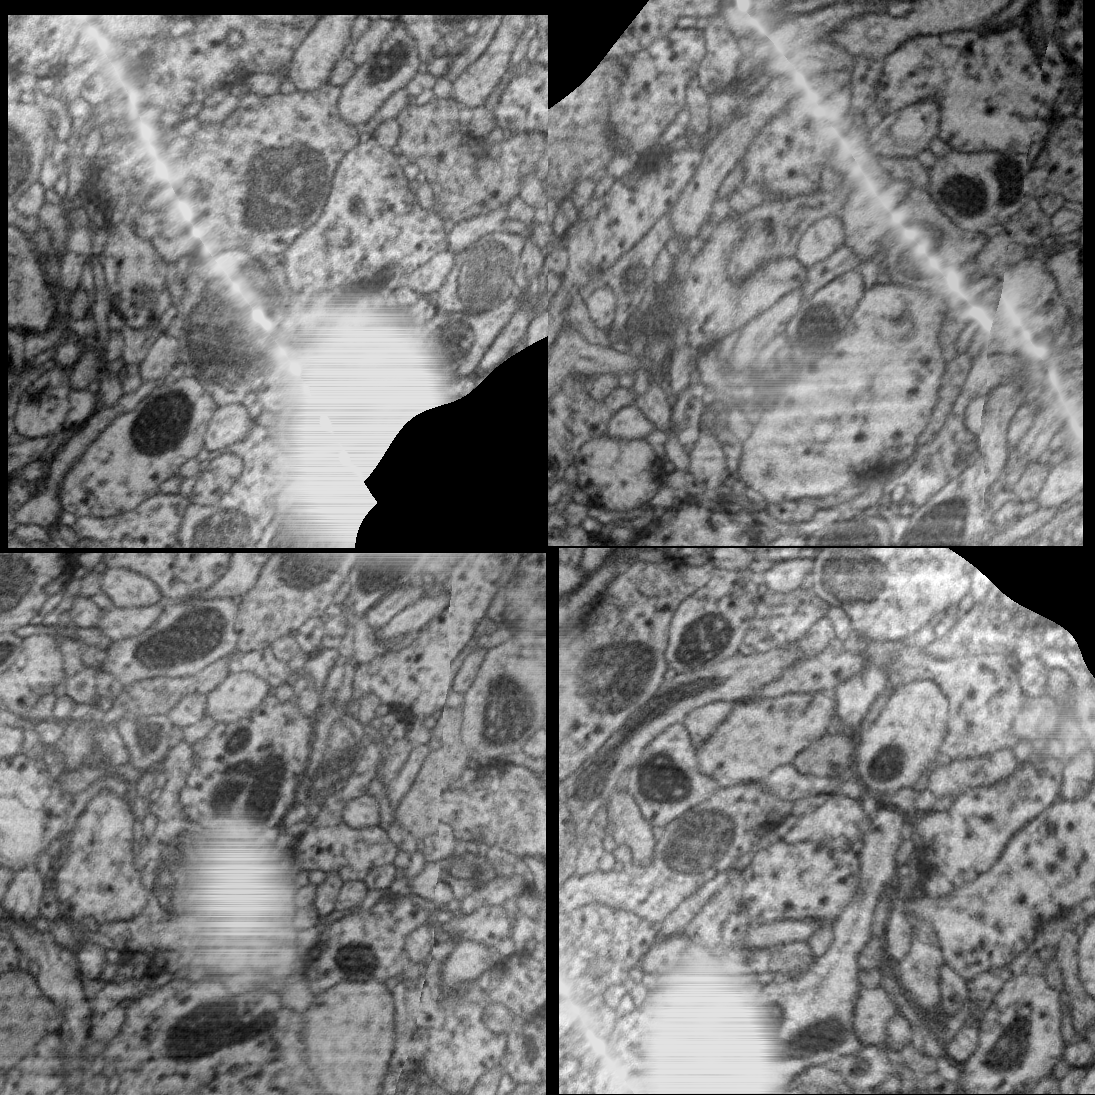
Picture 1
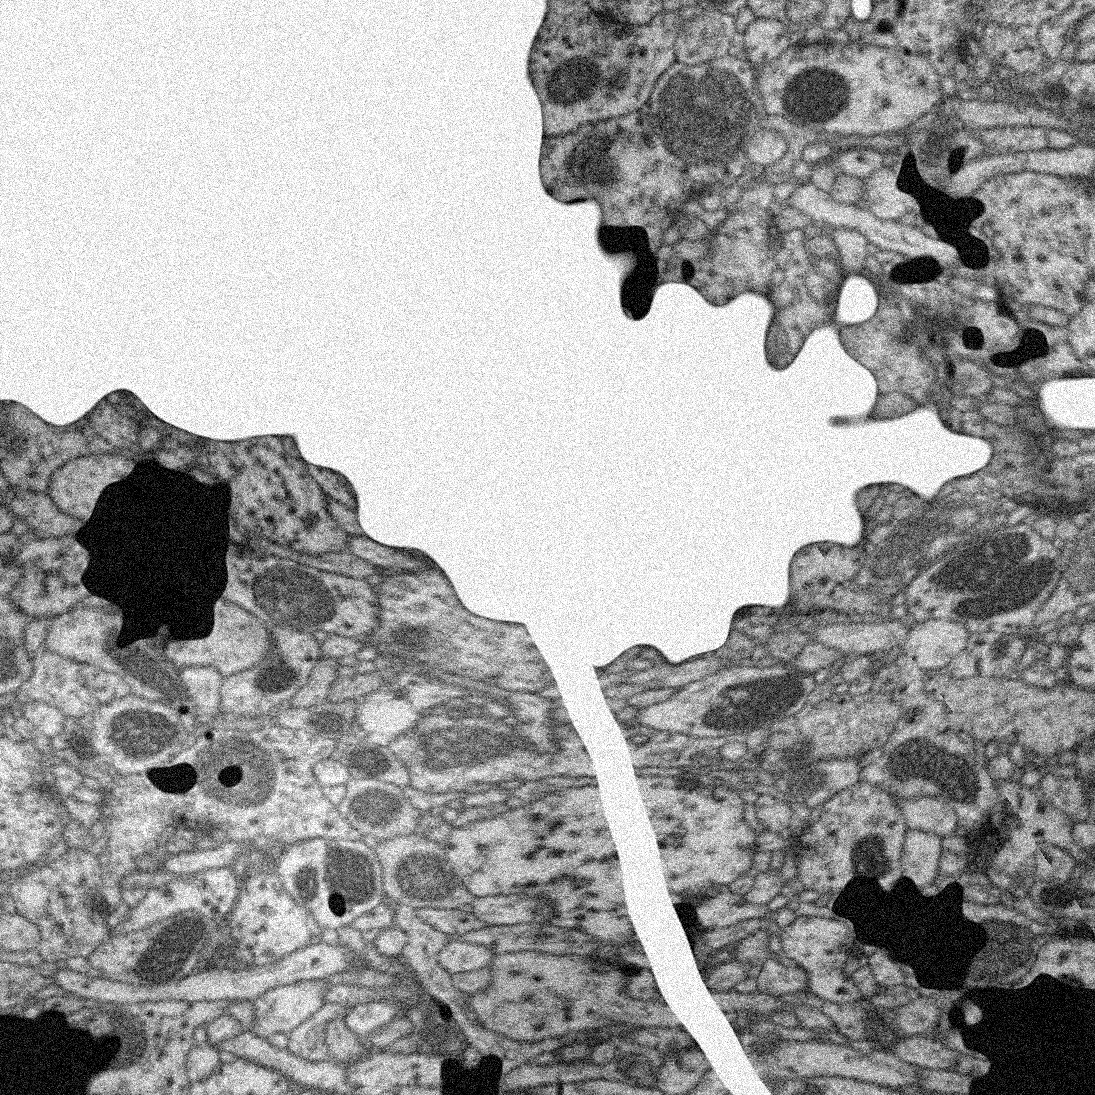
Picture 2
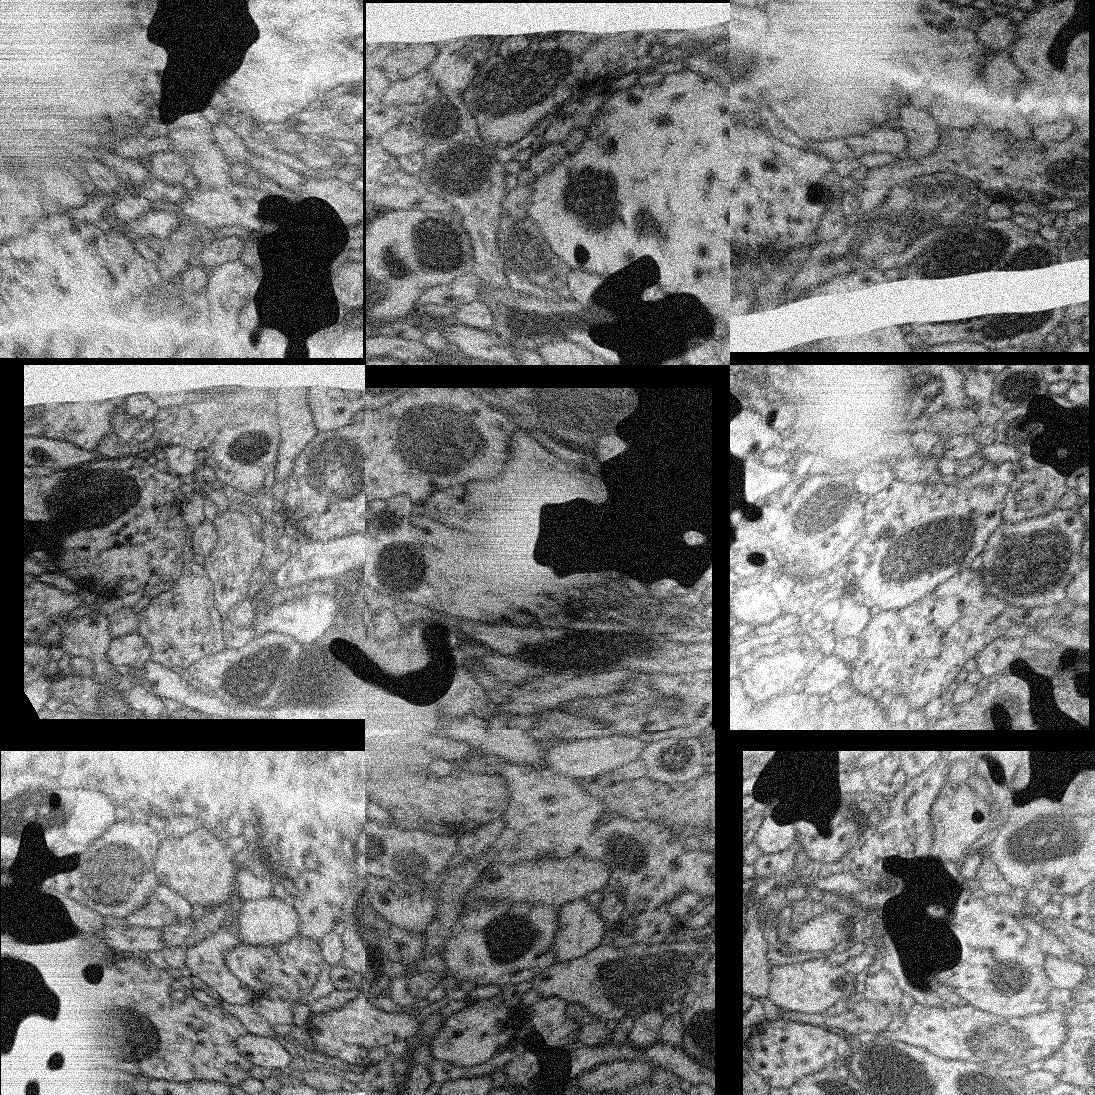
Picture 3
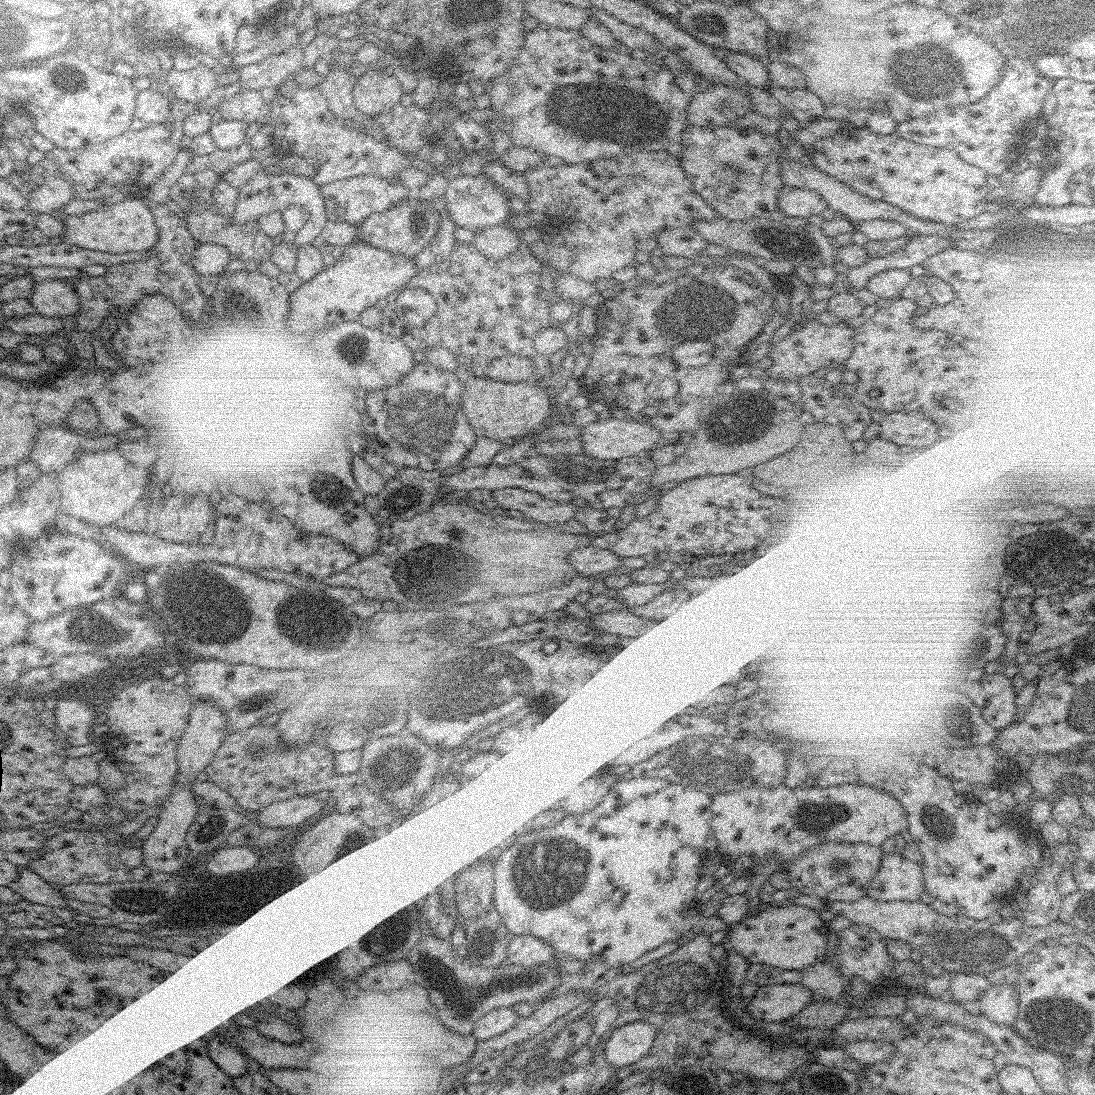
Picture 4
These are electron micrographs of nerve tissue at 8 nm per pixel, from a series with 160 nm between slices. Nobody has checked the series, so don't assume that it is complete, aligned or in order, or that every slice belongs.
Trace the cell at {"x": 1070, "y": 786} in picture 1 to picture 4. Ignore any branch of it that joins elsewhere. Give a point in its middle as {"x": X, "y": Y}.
{"x": 53, "y": 300}

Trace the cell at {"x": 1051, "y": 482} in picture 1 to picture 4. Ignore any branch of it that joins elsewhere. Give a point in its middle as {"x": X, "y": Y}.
{"x": 588, "y": 561}

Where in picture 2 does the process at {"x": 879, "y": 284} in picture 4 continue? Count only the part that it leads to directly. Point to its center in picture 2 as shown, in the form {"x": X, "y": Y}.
{"x": 889, "y": 196}

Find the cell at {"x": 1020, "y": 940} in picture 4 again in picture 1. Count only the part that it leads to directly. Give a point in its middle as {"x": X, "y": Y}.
{"x": 29, "y": 561}

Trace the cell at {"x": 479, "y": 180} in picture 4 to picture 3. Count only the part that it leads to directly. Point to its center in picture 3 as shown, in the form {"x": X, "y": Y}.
{"x": 830, "y": 672}

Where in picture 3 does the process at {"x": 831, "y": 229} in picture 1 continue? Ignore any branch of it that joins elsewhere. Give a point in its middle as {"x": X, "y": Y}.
{"x": 570, "y": 358}

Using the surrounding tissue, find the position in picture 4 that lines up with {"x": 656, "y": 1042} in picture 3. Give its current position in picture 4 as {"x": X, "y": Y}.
{"x": 970, "y": 1012}

